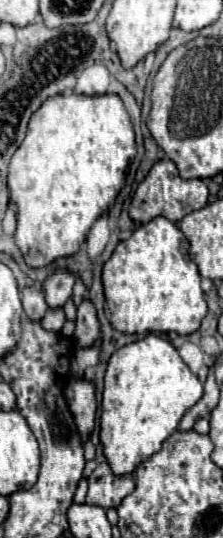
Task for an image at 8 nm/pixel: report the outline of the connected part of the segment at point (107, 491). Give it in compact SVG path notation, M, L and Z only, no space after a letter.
M107 461L99 463L87 481L89 481L87 503L99 505L103 509L111 509L111 507L117 509L121 501L135 491L133 477L131 475L127 477L113 475Z

